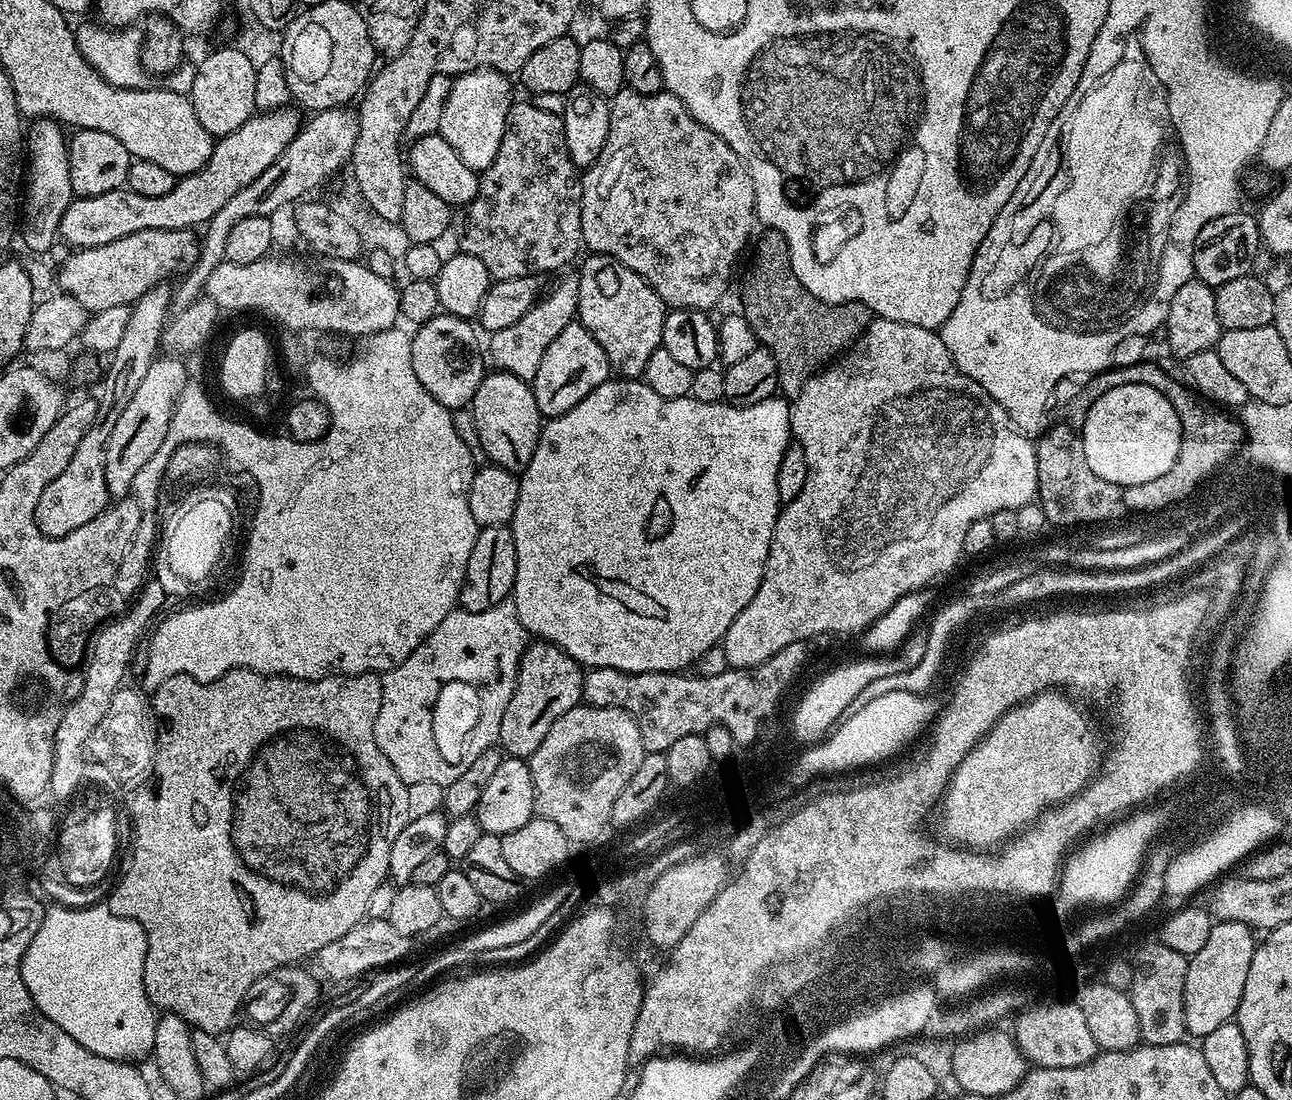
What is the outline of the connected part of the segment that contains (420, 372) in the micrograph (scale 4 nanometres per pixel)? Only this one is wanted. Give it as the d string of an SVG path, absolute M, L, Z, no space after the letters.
M438 314L425 324L419 325L412 336L414 374L418 382L422 382L430 398L434 398L449 410L467 409L486 375L486 356L482 351L482 340L476 337L477 329L472 329L468 324L471 323L465 317Z

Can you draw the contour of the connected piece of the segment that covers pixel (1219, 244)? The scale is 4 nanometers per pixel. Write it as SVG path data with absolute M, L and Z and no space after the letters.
M1244 211L1222 214L1214 218L1214 222L1206 222L1206 226L1202 226L1202 234L1198 234L1193 247L1194 276L1203 284L1209 284L1213 290L1226 282L1234 282L1234 278L1249 275L1253 271L1252 263L1255 262L1256 255L1262 251L1257 217Z

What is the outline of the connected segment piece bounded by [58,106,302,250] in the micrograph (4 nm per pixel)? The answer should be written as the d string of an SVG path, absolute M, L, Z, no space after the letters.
M289 106L276 108L273 112L254 114L229 136L219 137L207 166L189 176L179 177L174 190L170 190L170 194L162 194L162 198L146 198L137 192L121 190L73 199L62 216L59 239L73 244L73 249L79 250L97 248L138 230L195 229L196 224L207 225L208 220L214 218L214 214L222 210L222 206L226 206L234 194L238 194L238 190L250 186L254 178L262 175L300 133L302 119L294 108Z

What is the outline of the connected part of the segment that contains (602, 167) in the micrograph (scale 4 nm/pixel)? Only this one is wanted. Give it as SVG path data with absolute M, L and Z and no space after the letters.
M623 87L620 93L610 100L610 134L606 134L606 146L602 154L586 169L582 176L580 190L580 239L589 253L614 258L622 266L634 270L658 294L658 298L669 309L695 308L712 310L712 307L724 296L728 288L728 279L732 276L732 267L752 232L752 224L757 223L754 182L749 165L718 134L702 126L688 113L686 106L677 96L667 90L650 94L635 92L633 88Z

